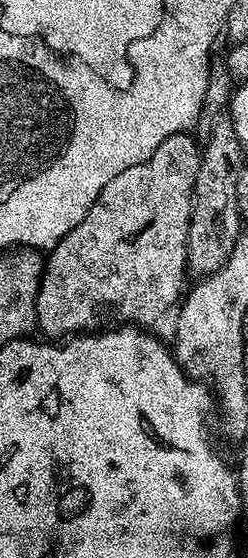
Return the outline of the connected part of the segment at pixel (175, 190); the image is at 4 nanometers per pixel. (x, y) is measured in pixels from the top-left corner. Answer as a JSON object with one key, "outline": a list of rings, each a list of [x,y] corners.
{"outline":[[[178,132],[169,138],[165,138],[165,142],[161,142],[161,146],[157,146],[157,150],[153,150],[149,159],[137,166],[129,166],[125,170],[121,170],[121,174],[117,174],[117,178],[109,181],[101,190],[101,194],[97,194],[93,206],[89,206],[85,218],[81,218],[81,222],[77,222],[77,226],[73,226],[73,230],[69,230],[69,234],[65,234],[65,238],[61,238],[61,242],[57,242],[54,248],[50,249],[43,267],[43,278],[39,283],[37,306],[35,307],[35,323],[38,331],[40,333],[43,331],[47,335],[44,337],[48,341],[59,342],[76,334],[103,330],[108,326],[118,324],[123,326],[151,326],[147,324],[161,319],[171,307],[172,311],[180,303],[181,293],[184,291],[183,279],[189,276],[187,239],[189,238],[189,222],[191,221],[191,197],[195,194],[195,179],[199,169],[200,155],[200,145],[198,143],[195,145],[194,138],[187,132]]]}

